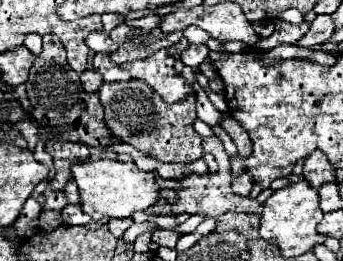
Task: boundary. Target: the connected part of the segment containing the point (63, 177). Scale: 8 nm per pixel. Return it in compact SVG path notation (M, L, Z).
M53 138L46 140L45 148L52 155L54 169L56 169L56 175L50 181L50 187L52 187L52 191L64 191L64 185L72 179L70 167L74 163L82 163L90 157L88 147L82 143L70 143L70 141L60 141Z

